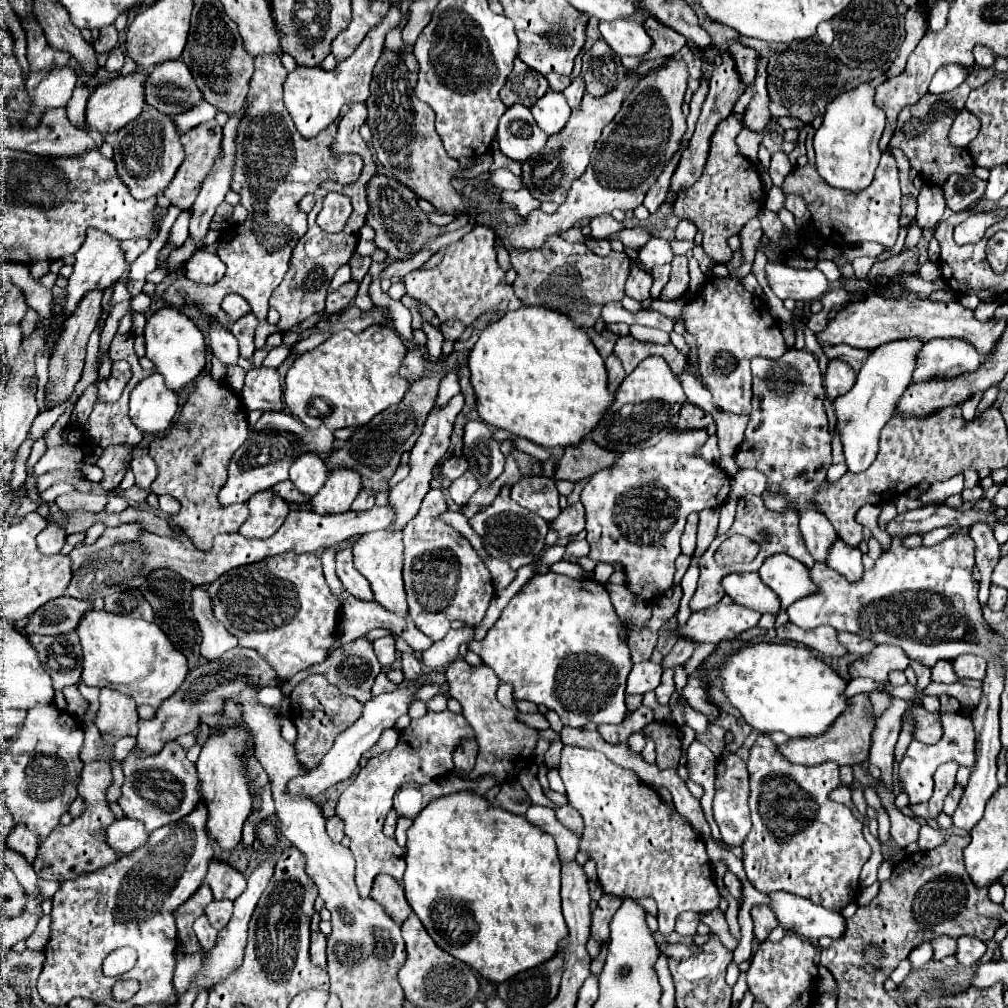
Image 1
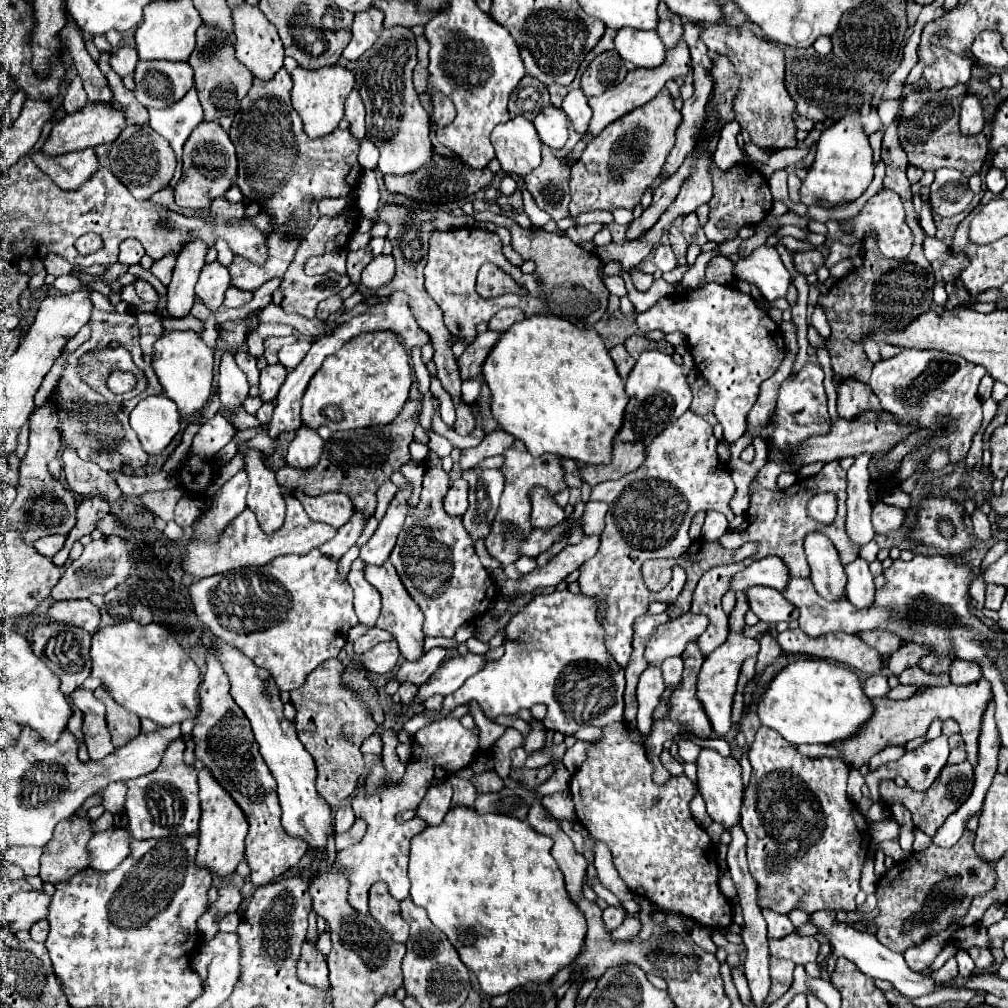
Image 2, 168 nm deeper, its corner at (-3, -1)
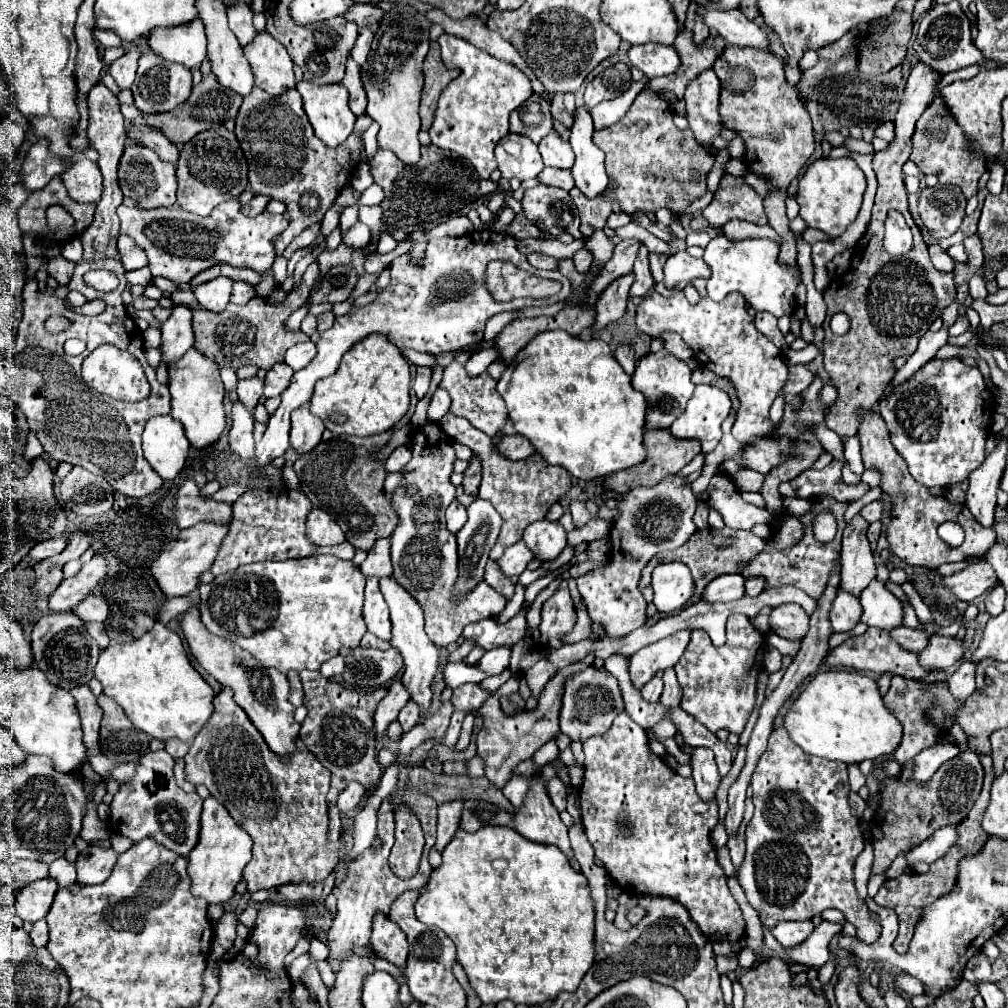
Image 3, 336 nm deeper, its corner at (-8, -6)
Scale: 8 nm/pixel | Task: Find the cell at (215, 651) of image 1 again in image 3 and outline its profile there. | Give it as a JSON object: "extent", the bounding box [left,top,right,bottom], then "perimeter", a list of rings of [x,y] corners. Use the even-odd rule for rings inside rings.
{"extent":[184,688,342,892],"perimeter":[[[224,688],[216,698],[214,698],[214,714],[212,718],[208,720],[206,728],[202,728],[202,732],[192,740],[192,746],[190,746],[190,752],[184,756],[184,762],[186,762],[186,780],[192,782],[194,786],[198,784],[204,784],[208,788],[208,792],[220,802],[224,804],[224,808],[230,812],[230,816],[234,818],[234,822],[246,830],[254,842],[252,846],[252,860],[246,864],[244,868],[244,882],[248,884],[248,892],[258,892],[258,890],[268,890],[268,888],[274,888],[274,886],[280,886],[280,884],[298,884],[298,882],[320,882],[324,880],[338,864],[340,860],[340,854],[342,854],[342,842],[336,840],[336,842],[330,842],[328,840],[328,804],[326,804],[326,792],[330,788],[330,772],[316,760],[316,756],[310,752],[310,750],[296,750],[294,756],[290,756],[288,762],[284,762],[278,754],[274,754],[268,744],[264,742],[262,734],[254,728],[254,724],[250,724],[250,718],[246,716],[246,712],[242,712],[242,708],[238,708],[238,704],[234,704],[232,700],[232,692],[228,688]]]}

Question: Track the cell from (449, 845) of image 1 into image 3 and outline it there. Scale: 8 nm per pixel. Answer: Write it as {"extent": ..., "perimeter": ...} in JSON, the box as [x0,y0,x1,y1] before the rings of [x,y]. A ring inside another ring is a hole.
{"extent":[416,826,594,1004],"perimeter":[[[486,826],[480,828],[478,832],[462,832],[458,830],[454,840],[442,850],[442,866],[438,870],[432,872],[426,888],[422,890],[422,896],[418,898],[416,904],[416,916],[420,922],[436,926],[440,930],[444,930],[448,934],[448,938],[456,944],[456,958],[462,964],[470,986],[474,988],[476,996],[484,1002],[484,1004],[498,1004],[502,1000],[512,1000],[514,1004],[544,1004],[548,1000],[554,1000],[560,992],[574,992],[580,984],[580,980],[584,978],[584,974],[588,972],[588,968],[594,962],[594,900],[590,898],[590,888],[586,882],[586,876],[582,872],[576,872],[570,864],[568,858],[554,846],[546,846],[546,844],[538,844],[532,840],[526,840],[524,836],[518,836],[518,832],[514,832],[514,828],[508,826]]]}

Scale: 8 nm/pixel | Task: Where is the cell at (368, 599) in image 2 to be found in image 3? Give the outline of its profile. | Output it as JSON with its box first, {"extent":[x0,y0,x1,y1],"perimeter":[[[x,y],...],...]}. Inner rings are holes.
{"extent":[364,580,392,642],"perimeter":[[[366,580],[366,600],[364,600],[364,620],[368,624],[368,632],[376,634],[378,638],[390,642],[392,638],[392,624],[390,614],[386,608],[386,600],[378,588],[378,580]]]}

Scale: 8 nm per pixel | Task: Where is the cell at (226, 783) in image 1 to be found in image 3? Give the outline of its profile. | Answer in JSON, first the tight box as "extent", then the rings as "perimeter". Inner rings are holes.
{"extent":[188,796,252,904],"perimeter":[[[212,796],[204,802],[202,810],[202,830],[200,830],[200,840],[194,846],[194,852],[188,856],[188,876],[192,880],[190,892],[194,896],[206,900],[208,904],[224,904],[234,896],[236,884],[242,880],[242,870],[250,862],[252,852],[252,840],[246,836],[234,820],[230,820],[230,814],[218,800]]]}

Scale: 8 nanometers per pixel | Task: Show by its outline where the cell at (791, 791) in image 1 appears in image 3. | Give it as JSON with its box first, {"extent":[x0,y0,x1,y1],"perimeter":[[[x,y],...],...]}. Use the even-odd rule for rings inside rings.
{"extent":[738,728,880,944],"perimeter":[[[776,728],[770,734],[766,752],[758,760],[750,786],[756,810],[746,826],[746,856],[738,872],[738,882],[744,888],[750,906],[758,912],[762,924],[772,930],[784,920],[810,920],[826,908],[836,908],[846,916],[846,922],[858,928],[858,940],[866,944],[876,942],[880,938],[880,930],[868,930],[872,924],[870,910],[858,898],[854,888],[854,860],[864,848],[864,836],[858,828],[858,820],[854,820],[854,814],[850,812],[846,764],[806,754],[790,740],[784,728]]]}

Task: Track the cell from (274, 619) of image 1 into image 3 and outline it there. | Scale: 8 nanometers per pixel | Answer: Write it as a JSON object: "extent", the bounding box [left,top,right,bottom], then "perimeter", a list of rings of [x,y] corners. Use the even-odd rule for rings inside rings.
{"extent":[198,556,366,672],"perimeter":[[[312,556],[312,558],[304,558],[304,560],[282,560],[282,562],[256,562],[256,564],[248,564],[248,566],[240,566],[238,570],[234,572],[228,572],[228,574],[220,574],[214,578],[214,582],[210,584],[200,584],[198,590],[200,590],[200,614],[202,614],[202,624],[208,628],[208,632],[216,634],[216,636],[222,636],[226,640],[232,640],[236,642],[238,646],[242,646],[244,650],[248,650],[262,666],[266,668],[278,668],[280,672],[288,672],[288,670],[296,670],[296,672],[302,672],[302,670],[320,670],[320,666],[338,656],[338,650],[340,648],[354,648],[360,644],[362,636],[366,634],[366,622],[364,622],[364,616],[362,616],[362,602],[364,602],[364,582],[362,580],[362,572],[360,568],[356,568],[352,562],[344,562],[344,560],[338,560],[334,556]]]}

